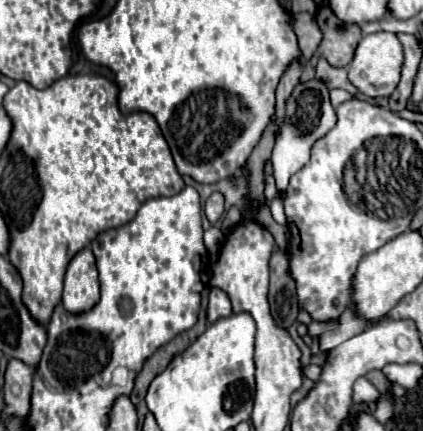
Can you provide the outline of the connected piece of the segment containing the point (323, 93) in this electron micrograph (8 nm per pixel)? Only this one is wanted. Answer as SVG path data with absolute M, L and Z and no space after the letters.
M310 80L306 84L298 84L286 102L286 120L278 130L278 138L272 150L272 164L274 164L274 180L276 180L276 198L270 202L270 212L278 224L286 224L284 208L282 208L282 196L286 192L288 180L294 172L298 172L304 164L310 160L310 148L312 144L322 138L332 126L336 124L336 112L328 98L328 88L320 80Z

